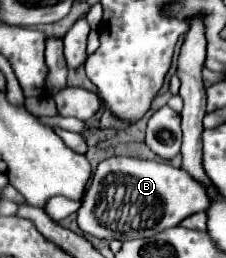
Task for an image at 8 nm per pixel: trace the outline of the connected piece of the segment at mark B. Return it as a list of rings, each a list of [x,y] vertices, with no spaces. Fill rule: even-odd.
[[[113,156],[97,166],[81,208],[77,210],[77,224],[95,238],[125,242],[151,238],[165,228],[177,226],[187,216],[207,210],[209,204],[205,184],[191,178],[183,168],[173,168],[165,162]]]

